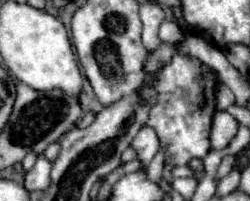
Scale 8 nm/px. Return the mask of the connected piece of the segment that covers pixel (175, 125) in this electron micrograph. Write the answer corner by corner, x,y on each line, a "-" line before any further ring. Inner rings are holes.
176,52
172,60
152,76
156,102
150,106
144,126
152,126
152,130
156,130
166,154
164,162
172,166
186,166
192,158
204,158
210,152
210,128
216,112
216,72
210,66
204,66
198,58

